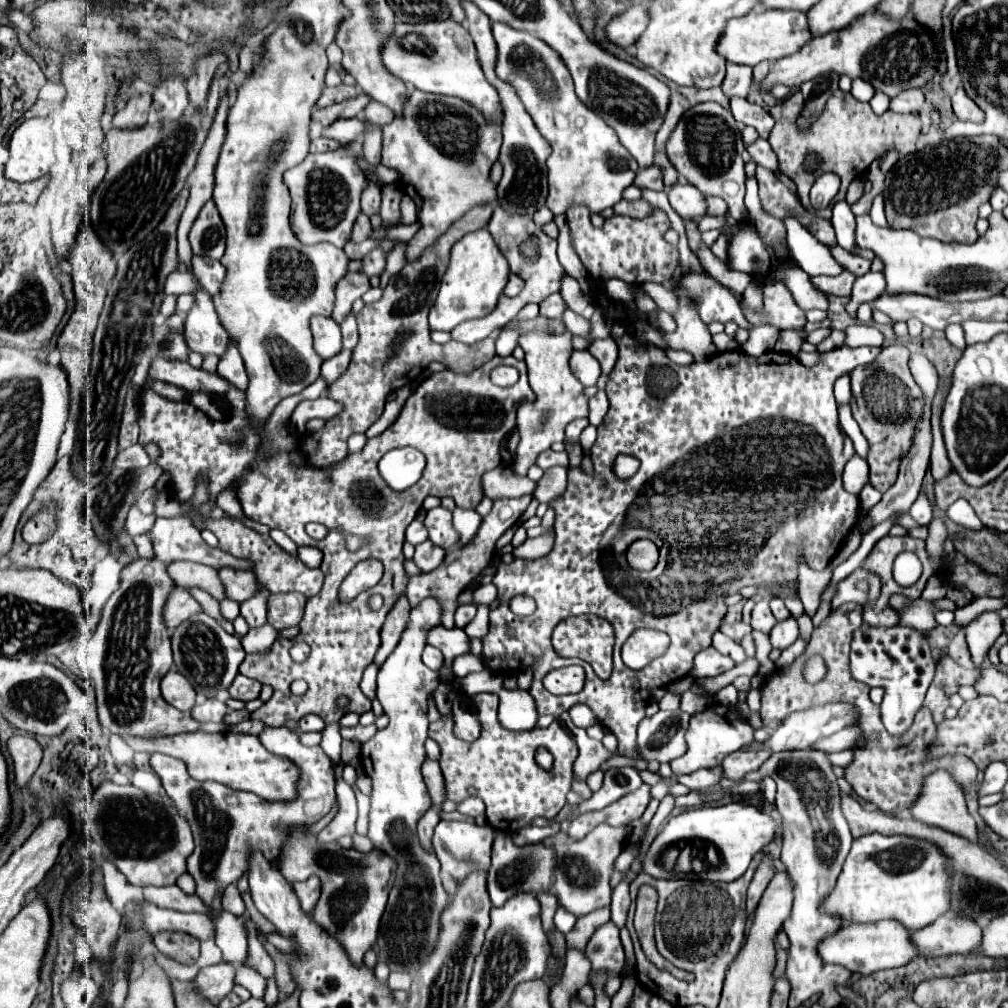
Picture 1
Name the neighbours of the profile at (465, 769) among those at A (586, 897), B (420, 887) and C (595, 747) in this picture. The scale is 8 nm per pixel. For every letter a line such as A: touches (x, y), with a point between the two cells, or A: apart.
A: touches (504, 833)
B: touches (427, 730)
C: touches (575, 742)

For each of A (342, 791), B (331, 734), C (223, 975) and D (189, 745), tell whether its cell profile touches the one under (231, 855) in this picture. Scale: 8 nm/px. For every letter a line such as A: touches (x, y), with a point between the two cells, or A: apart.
A: touches (335, 791)
B: touches (331, 761)
C: apart
D: touches (239, 789)

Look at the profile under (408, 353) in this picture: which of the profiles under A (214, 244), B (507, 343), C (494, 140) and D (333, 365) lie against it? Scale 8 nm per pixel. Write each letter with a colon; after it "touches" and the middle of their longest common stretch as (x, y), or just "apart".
A: apart
B: touches (495, 341)
C: touches (447, 229)
D: touches (344, 370)

